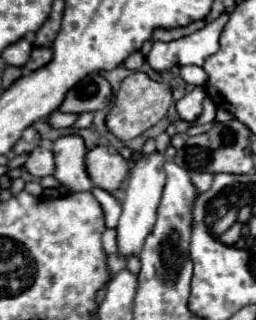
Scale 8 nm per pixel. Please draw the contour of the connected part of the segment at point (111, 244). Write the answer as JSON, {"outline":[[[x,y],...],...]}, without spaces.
{"outline":[[[107,229],[103,233],[103,247],[107,253],[115,253],[117,251],[117,231],[115,229]]]}

